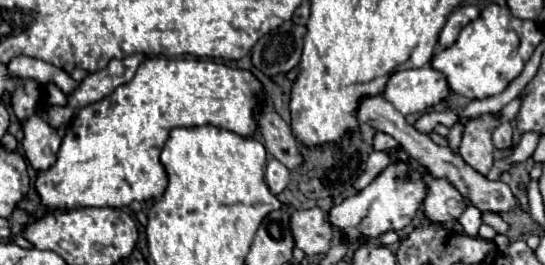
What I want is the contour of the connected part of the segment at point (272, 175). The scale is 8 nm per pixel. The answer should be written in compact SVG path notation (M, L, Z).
M270 160L268 166L266 166L266 184L270 188L272 194L280 194L286 186L288 186L288 180L290 180L290 170L278 162L278 160Z

